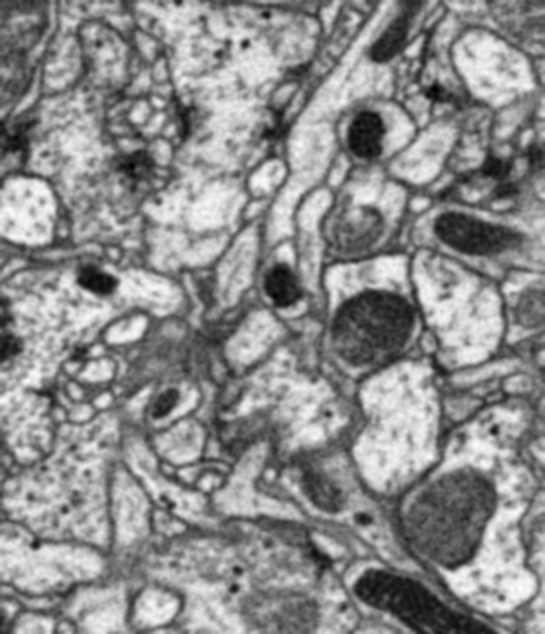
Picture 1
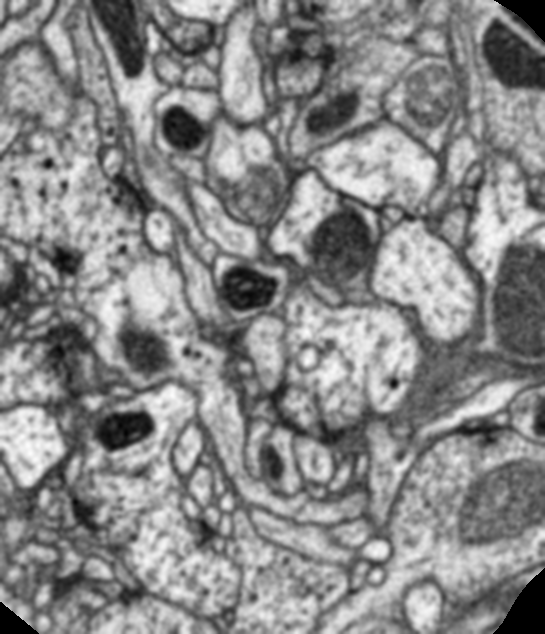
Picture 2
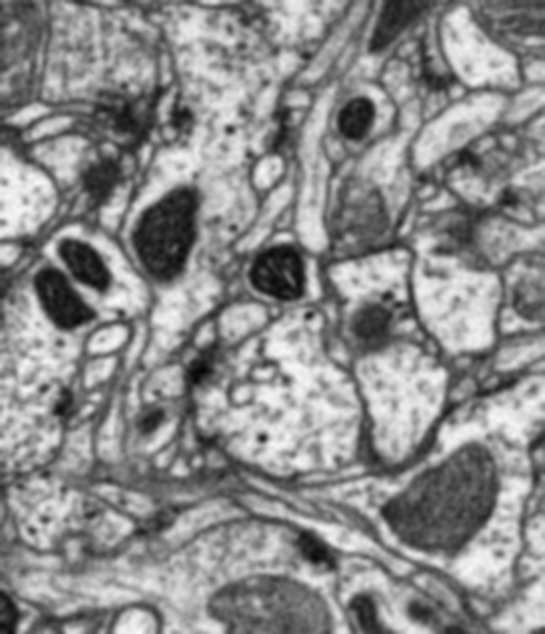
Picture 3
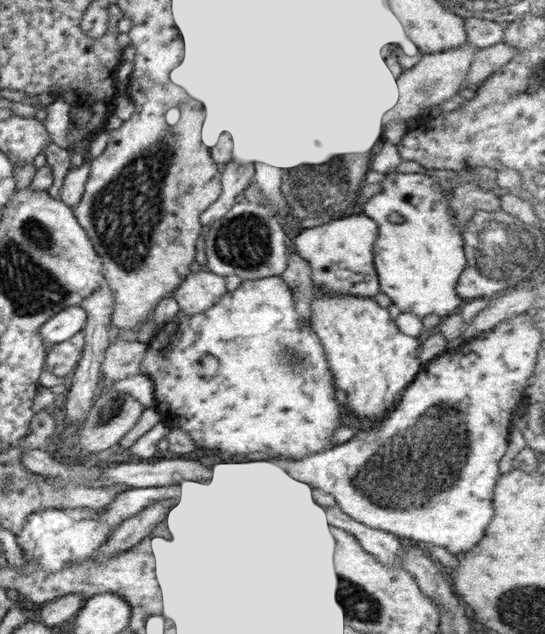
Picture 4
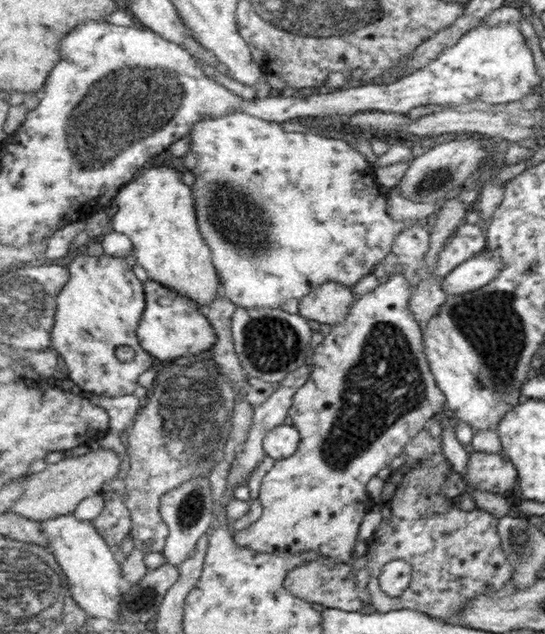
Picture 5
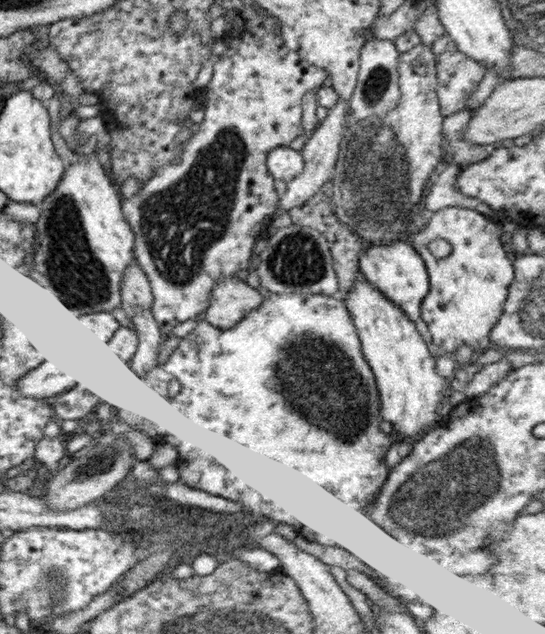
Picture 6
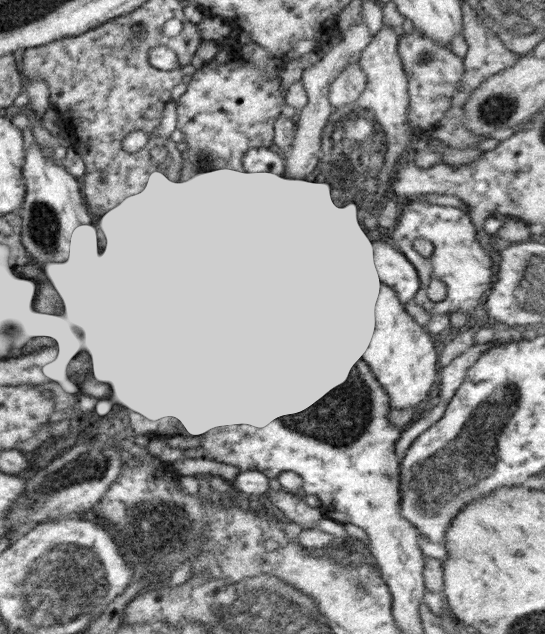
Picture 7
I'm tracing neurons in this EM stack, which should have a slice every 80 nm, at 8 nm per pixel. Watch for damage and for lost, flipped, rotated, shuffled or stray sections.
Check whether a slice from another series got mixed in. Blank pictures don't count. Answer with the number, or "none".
none

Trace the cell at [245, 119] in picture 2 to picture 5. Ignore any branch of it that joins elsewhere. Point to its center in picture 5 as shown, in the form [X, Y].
[55, 491]

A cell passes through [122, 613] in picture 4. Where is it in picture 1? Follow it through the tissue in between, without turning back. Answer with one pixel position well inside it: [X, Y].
[155, 607]

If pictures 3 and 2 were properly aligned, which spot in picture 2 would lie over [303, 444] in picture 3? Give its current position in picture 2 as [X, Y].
[390, 374]

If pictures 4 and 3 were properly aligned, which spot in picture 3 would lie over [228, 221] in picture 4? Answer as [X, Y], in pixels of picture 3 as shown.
[267, 246]

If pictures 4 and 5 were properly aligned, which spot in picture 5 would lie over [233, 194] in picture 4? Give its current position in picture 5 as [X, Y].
[277, 391]

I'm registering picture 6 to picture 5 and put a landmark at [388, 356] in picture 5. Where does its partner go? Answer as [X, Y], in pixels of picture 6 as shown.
[177, 252]

